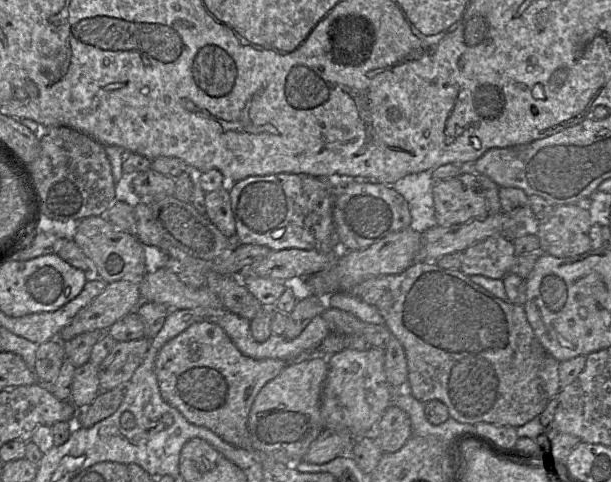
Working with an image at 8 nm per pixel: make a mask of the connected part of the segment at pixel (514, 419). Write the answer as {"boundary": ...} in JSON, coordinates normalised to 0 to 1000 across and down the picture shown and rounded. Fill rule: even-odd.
{"boundary":[[[682,541],[655,568],[601,577],[566,608],[612,635],[625,654],[628,674],[660,718],[668,763],[666,811],[691,836],[704,830],[722,832],[732,844],[736,867],[751,878],[777,882],[794,876],[812,884],[849,886],[881,865],[897,834],[910,824],[918,809],[913,776],[917,751],[902,739],[879,703],[861,658],[858,635],[812,616],[791,595],[777,589],[755,560],[725,558],[709,541]]]}

